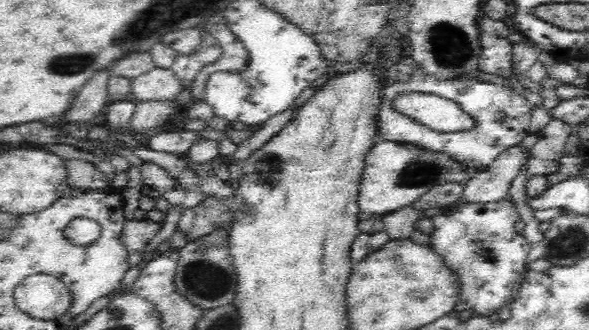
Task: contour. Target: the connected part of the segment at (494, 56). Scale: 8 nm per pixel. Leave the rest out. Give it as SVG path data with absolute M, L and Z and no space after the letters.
M481 35L478 71L510 78L512 75L513 45L506 37Z

